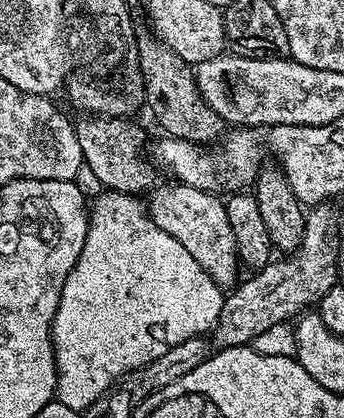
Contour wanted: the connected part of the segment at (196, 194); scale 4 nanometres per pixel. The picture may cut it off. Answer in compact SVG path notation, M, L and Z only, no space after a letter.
M170 184L152 189L145 205L157 228L169 232L173 240L181 240L181 245L189 251L189 256L209 272L209 276L221 288L231 288L240 281L241 263L239 249L229 225L227 203L219 194L210 194L207 190L182 184Z

